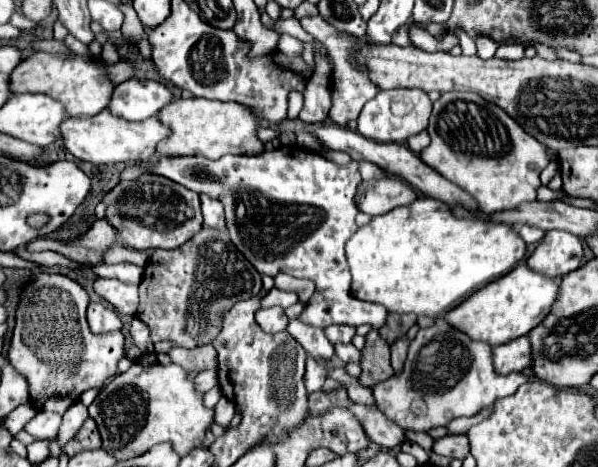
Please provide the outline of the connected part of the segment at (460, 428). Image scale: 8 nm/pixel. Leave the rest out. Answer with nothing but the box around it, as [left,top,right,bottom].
[447,411,489,433]

